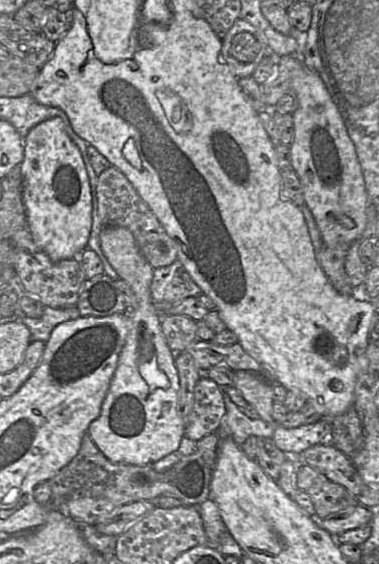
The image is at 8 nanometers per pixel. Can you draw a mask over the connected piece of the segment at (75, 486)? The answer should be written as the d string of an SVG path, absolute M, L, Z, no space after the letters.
M87 433L74 459L47 481L51 489L52 508L78 523L95 526L121 506L137 501L153 501L161 496L172 496L184 505L199 506L210 499L219 439L218 433L203 437L198 441L195 453L184 457L168 470L157 472L152 466L109 461Z

